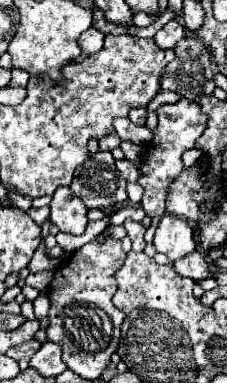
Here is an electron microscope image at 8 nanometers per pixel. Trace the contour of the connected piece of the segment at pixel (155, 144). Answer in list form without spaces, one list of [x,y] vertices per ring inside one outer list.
[[[182,98],[180,102],[172,106],[162,106],[158,110],[158,128],[154,130],[154,138],[148,144],[148,160],[140,168],[140,180],[138,184],[144,186],[144,198],[142,208],[150,218],[160,218],[166,212],[166,194],[170,190],[170,184],[184,172],[182,164],[182,152],[188,148],[194,148],[196,138],[206,128],[206,114],[200,112],[200,106],[196,102],[190,102]]]

